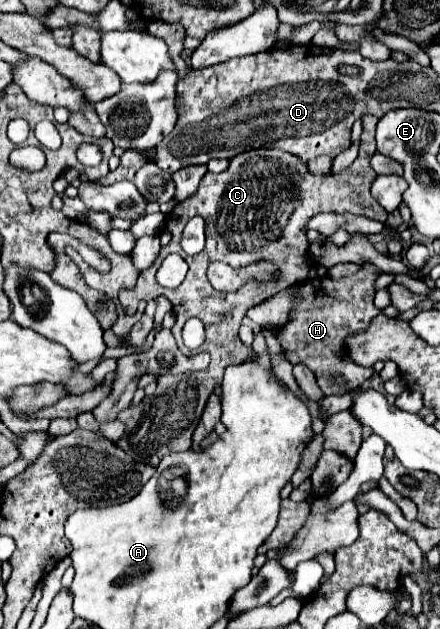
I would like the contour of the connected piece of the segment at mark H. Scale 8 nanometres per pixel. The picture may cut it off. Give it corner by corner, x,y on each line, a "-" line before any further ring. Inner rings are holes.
364,263
360,267
360,271
356,271
354,275
350,275
346,279
336,281
336,279
330,279
328,275
306,279
298,287
300,301
290,311
288,321
280,327
270,325
270,323
264,325
264,329
272,331
278,337
278,341
286,353
286,359
292,365
304,363
316,375
318,387
322,389
324,395
348,393
348,391
360,387
366,379
370,379
376,373
372,367
360,367
348,357
346,337
350,337
352,333
364,331
370,325
370,321
380,313
380,309
376,309
376,305
374,305
374,295
376,295
374,283
380,275
382,275
382,271
378,267
374,267
372,263
-
340,375
346,379
346,383
342,387
332,383
332,379
336,379

